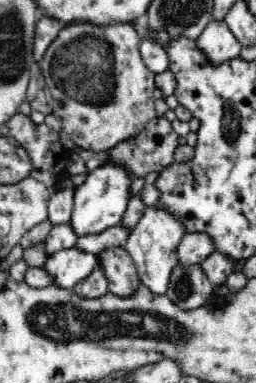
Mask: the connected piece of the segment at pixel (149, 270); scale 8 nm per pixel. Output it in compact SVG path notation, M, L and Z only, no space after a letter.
M145 208L145 212L135 230L126 241L126 248L137 266L140 282L157 295L166 295L170 276L178 266L176 249L185 233L184 227L169 212L159 208Z

